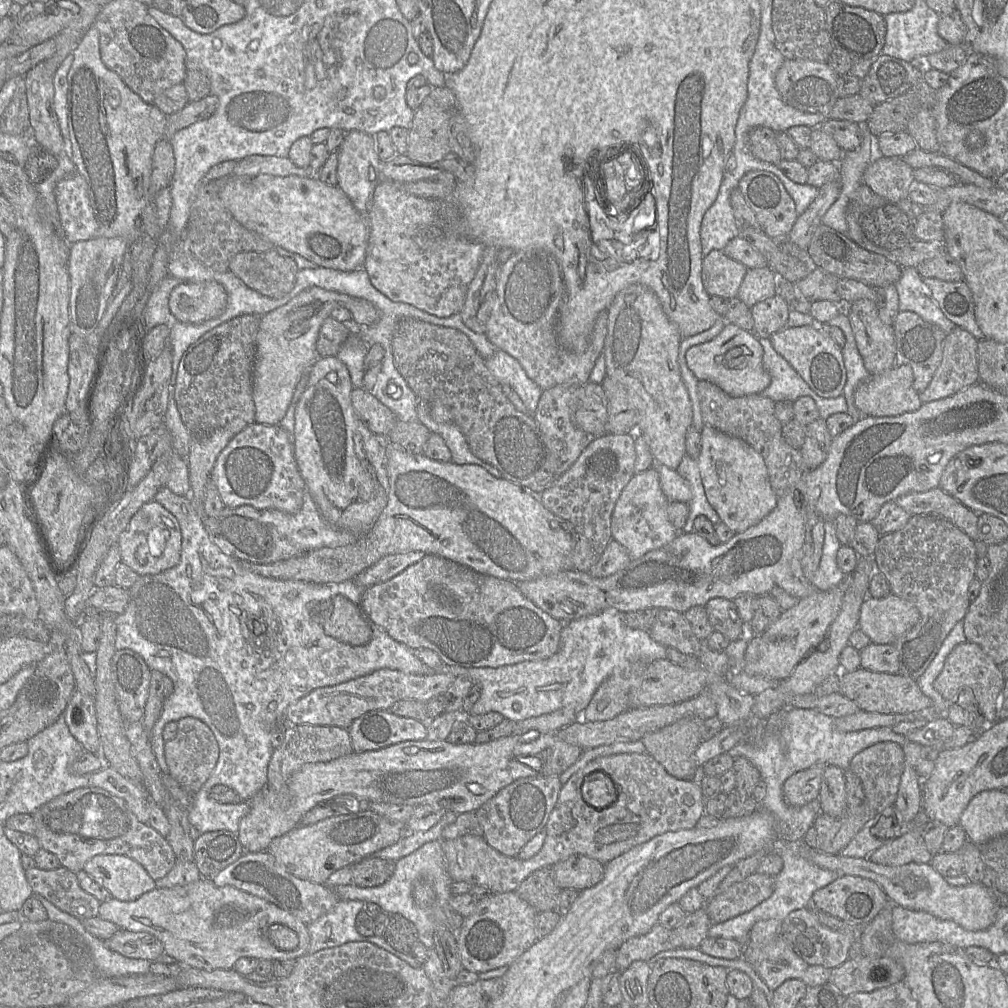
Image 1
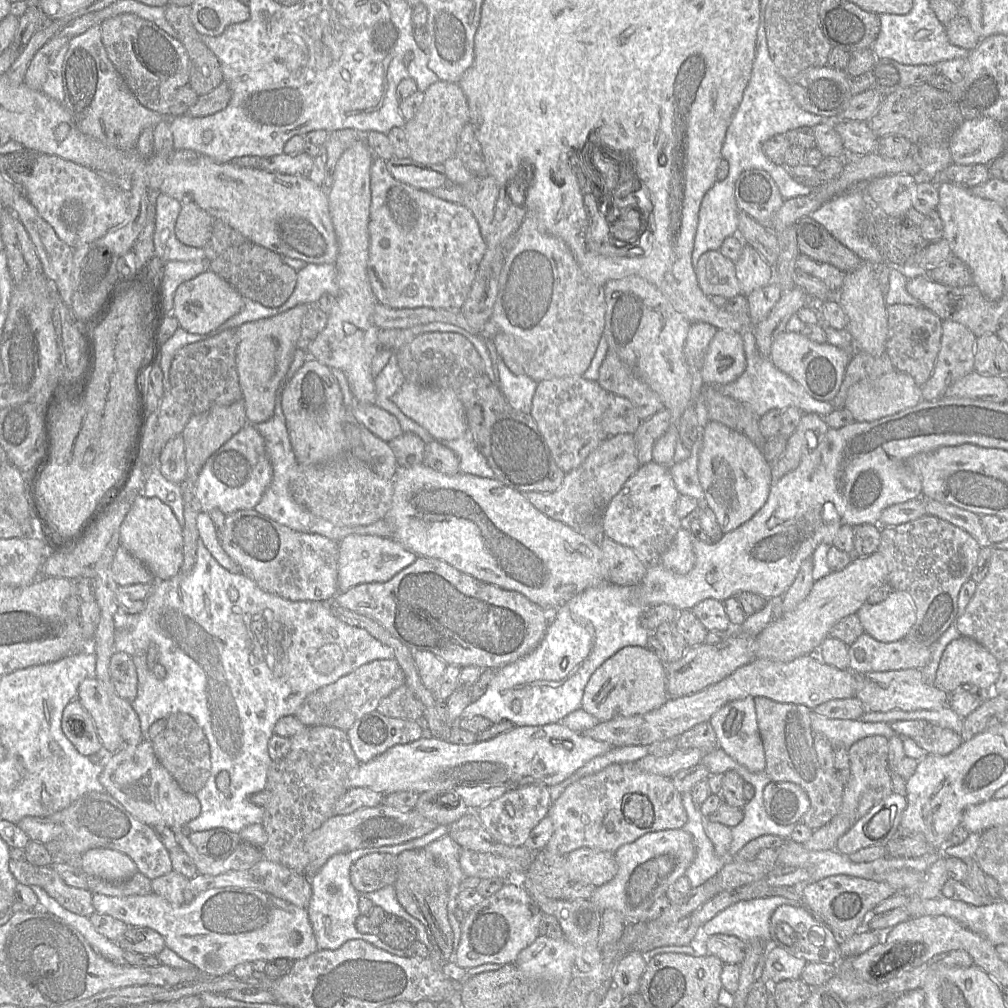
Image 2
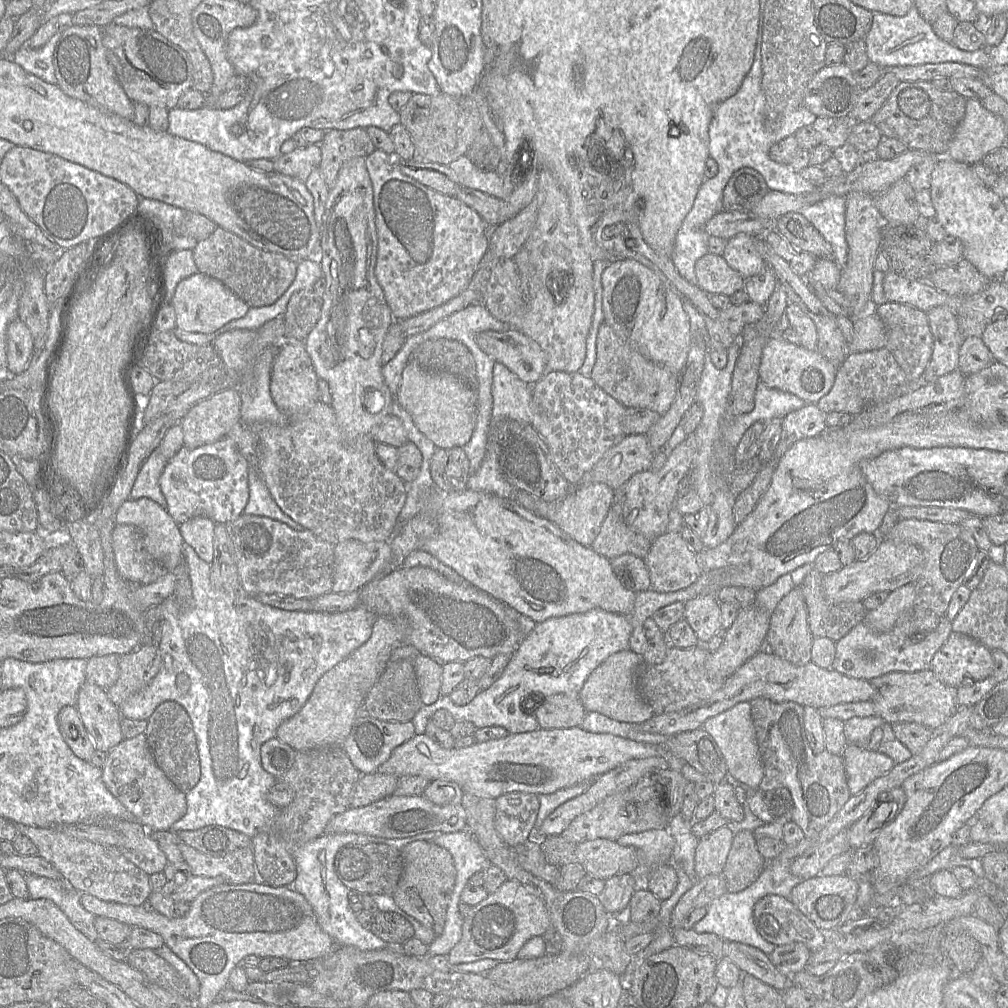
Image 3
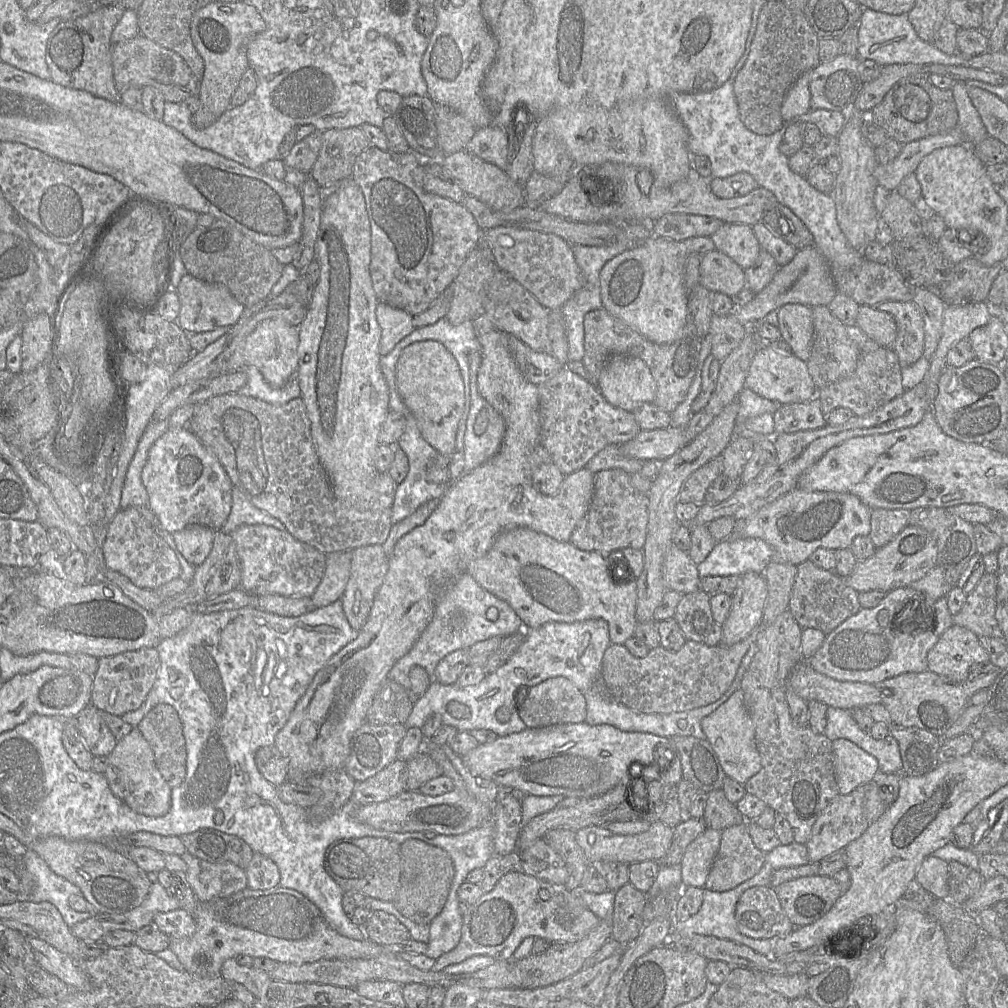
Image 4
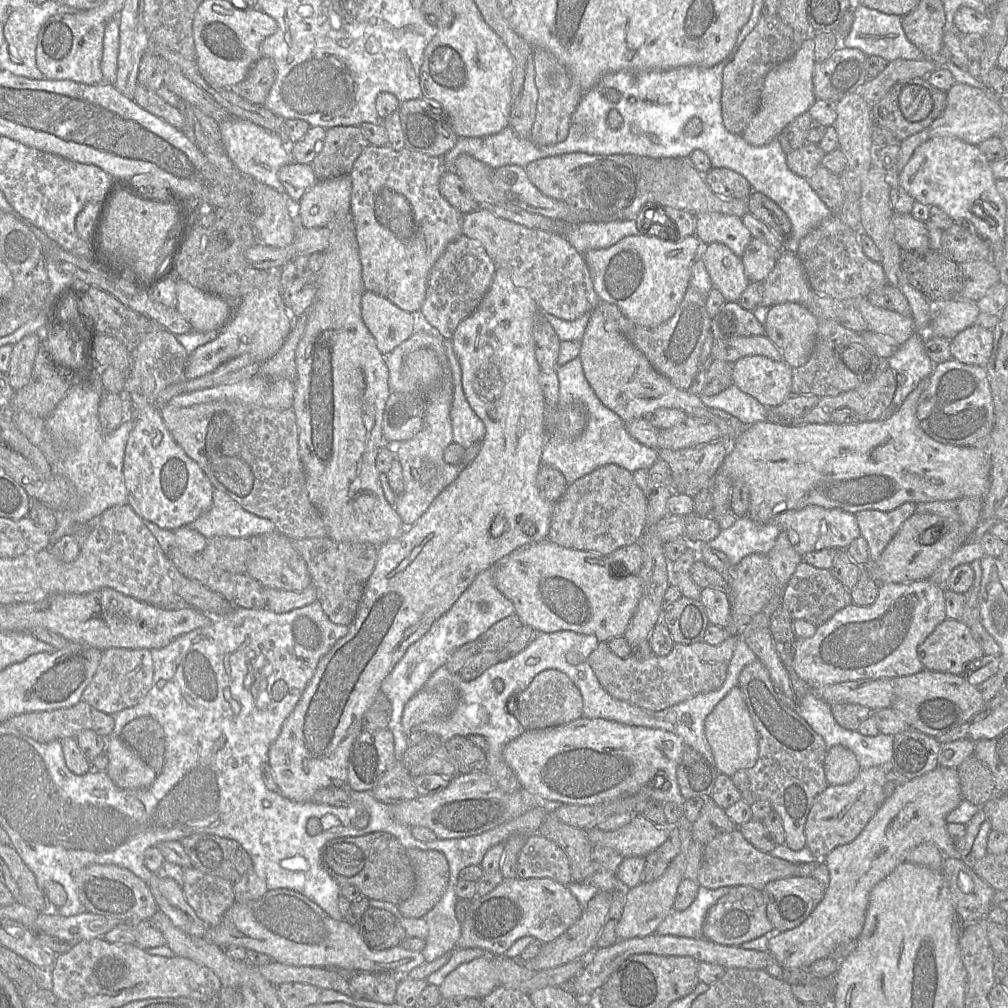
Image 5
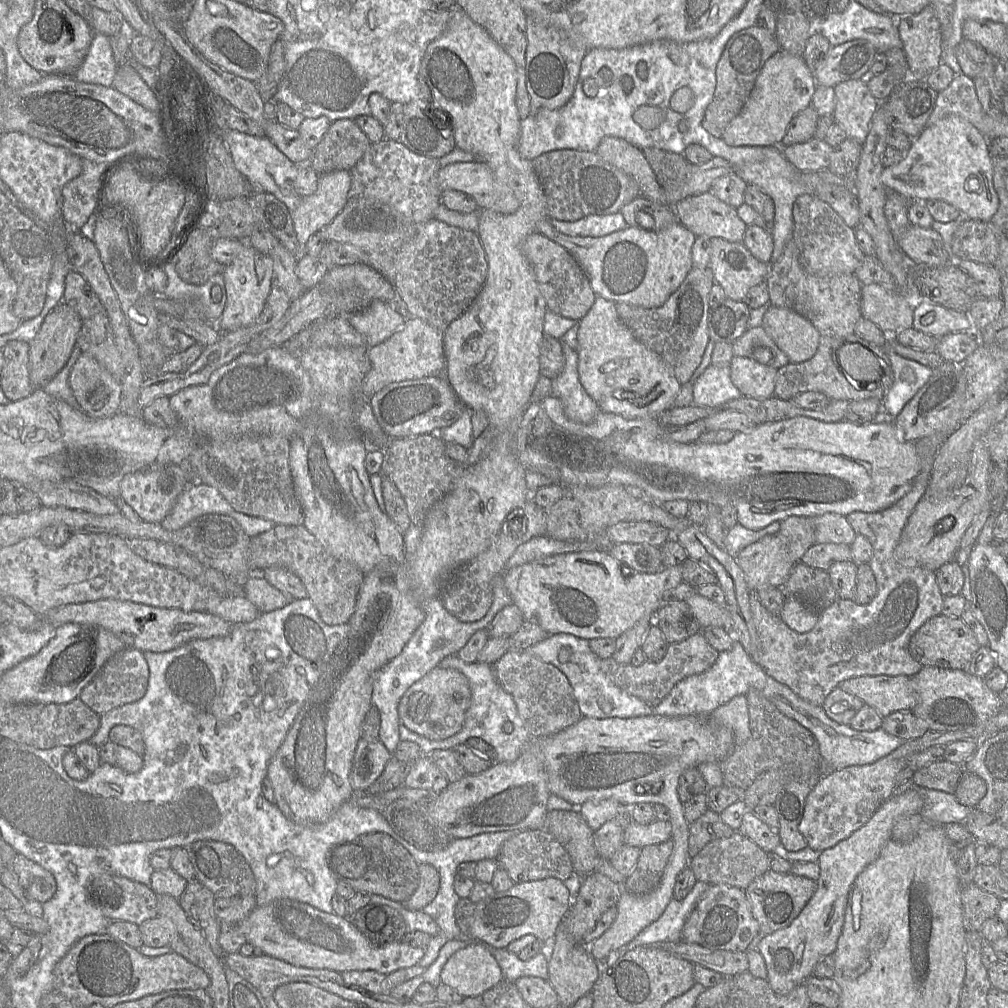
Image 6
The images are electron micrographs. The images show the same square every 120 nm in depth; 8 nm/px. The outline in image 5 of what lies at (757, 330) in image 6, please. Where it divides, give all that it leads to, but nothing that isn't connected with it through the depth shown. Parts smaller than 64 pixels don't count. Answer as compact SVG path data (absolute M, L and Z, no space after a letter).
M766 335L737 336L726 340L714 340L711 358L730 363L749 356L762 355L775 361L783 361L780 350Z

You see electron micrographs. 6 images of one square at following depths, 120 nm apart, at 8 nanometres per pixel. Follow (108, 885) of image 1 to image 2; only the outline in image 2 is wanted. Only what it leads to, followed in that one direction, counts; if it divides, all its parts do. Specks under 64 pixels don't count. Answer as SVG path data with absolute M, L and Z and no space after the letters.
M106 848L88 850L81 862L81 869L87 876L108 881L124 881L138 872L136 864L126 854Z

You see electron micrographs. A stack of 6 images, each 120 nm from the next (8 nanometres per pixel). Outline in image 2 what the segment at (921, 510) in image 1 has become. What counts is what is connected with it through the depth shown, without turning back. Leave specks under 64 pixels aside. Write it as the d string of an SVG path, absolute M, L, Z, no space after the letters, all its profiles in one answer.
M924 500L926 502L926 515L938 517L964 529L972 535L980 547L992 547L993 543L989 540L981 524L979 514L937 500Z

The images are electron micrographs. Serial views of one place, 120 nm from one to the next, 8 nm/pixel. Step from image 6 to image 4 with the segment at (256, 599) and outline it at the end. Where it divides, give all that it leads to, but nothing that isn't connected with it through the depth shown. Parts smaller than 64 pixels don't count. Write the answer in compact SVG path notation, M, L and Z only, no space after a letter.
M352 550L326 554L325 573L311 595L314 606L326 606L341 598L350 577L351 560Z

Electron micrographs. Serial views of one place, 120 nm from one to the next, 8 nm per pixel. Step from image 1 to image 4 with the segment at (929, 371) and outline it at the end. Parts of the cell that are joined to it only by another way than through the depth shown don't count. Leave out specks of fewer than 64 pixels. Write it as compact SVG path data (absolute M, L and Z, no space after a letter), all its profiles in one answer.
M885 301L871 307L889 313L895 320L897 334L890 348L896 353L900 367L909 366L923 356L924 324L915 303Z

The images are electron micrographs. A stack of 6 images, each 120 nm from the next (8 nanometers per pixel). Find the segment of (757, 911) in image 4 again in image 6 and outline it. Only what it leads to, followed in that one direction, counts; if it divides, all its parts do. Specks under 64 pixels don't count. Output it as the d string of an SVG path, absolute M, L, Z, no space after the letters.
M716 884L710 885L687 918L682 940L712 950L747 952L752 940L760 933L744 889Z

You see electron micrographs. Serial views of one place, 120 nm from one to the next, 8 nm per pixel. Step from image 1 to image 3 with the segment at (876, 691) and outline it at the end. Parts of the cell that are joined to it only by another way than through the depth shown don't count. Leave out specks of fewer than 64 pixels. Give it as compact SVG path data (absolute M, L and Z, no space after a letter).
M929 670L917 672L894 671L869 680L874 689L871 699L876 715L886 723L915 722L935 729L959 709L957 687L945 685Z

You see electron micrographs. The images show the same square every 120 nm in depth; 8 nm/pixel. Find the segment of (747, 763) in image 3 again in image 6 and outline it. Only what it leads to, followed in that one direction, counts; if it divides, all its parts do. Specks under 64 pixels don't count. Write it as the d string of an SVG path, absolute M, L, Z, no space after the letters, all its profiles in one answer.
M746 695L733 697L729 702L713 710L710 718L712 721L732 730L736 746L741 746L750 738L751 731Z

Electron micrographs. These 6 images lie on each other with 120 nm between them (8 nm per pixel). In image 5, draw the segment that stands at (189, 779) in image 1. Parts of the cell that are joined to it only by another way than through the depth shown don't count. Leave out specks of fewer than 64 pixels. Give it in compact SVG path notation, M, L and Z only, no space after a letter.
M148 716L134 719L123 727L120 738L157 774L162 771L165 736L156 720Z

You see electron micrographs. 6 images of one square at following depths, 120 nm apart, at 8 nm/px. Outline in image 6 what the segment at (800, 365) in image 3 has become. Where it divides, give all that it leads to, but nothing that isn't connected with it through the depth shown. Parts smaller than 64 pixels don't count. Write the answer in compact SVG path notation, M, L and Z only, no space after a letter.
M734 356L730 364L730 378L742 396L755 399L774 397L777 369L753 359Z

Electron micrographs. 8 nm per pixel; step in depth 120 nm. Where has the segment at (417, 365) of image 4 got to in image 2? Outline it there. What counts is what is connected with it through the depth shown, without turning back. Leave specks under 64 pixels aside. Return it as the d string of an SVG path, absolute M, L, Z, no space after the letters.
M405 381L393 395L393 401L407 417L425 428L436 441L458 439L468 431L463 404L450 388L423 386Z

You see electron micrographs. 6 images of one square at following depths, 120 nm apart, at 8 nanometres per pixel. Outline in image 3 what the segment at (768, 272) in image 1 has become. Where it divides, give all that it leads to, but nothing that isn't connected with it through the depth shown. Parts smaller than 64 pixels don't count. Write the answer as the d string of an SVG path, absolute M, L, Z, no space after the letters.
M745 233L727 240L722 257L744 279L760 273L766 266L758 248L757 237Z

